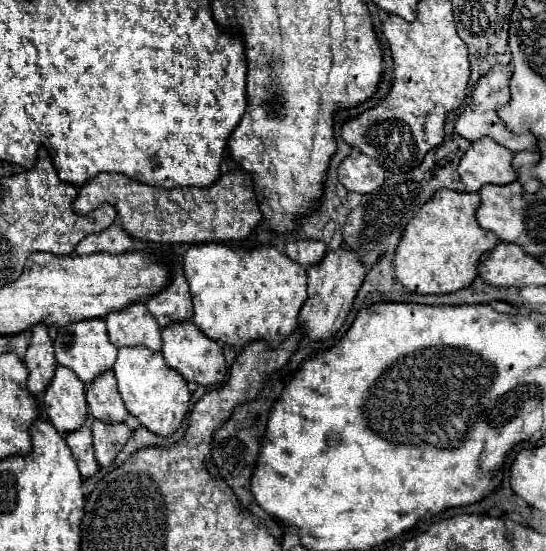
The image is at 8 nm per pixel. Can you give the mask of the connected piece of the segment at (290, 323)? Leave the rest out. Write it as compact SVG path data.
M226 243L190 245L188 251L182 255L182 267L194 303L192 321L210 339L230 347L240 347L256 339L264 339L270 341L270 345L278 345L290 333L296 331L298 311L306 301L306 269L282 251L278 251L274 245L256 245L252 249Z

